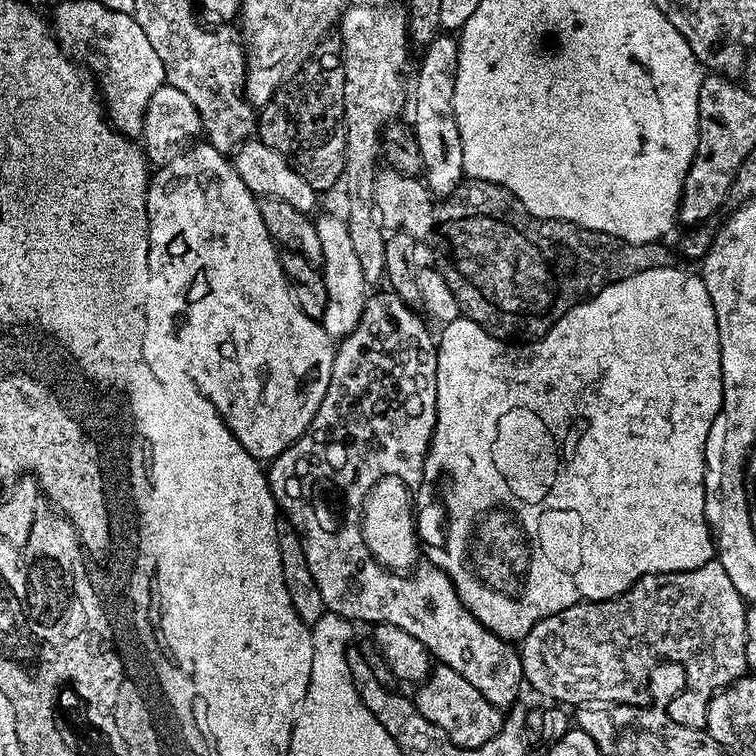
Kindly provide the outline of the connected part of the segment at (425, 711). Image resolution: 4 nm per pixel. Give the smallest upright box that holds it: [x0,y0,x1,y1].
[414,666,502,748]

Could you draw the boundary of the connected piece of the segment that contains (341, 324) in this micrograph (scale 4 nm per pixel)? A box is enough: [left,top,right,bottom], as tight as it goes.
[315,214,368,340]

